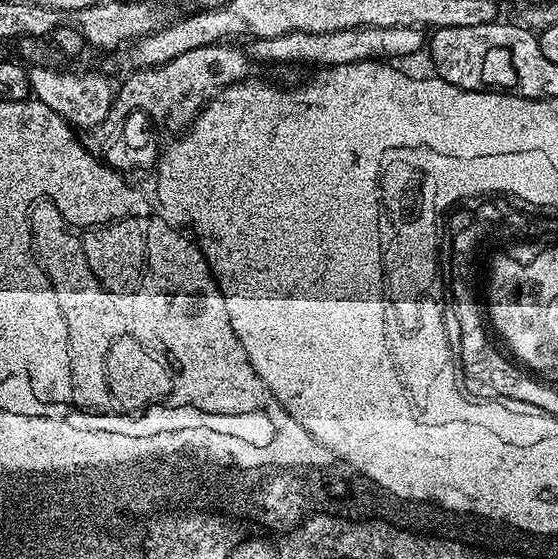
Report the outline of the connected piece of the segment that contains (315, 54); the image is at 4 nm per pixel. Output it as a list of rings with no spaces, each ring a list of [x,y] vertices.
[[[390,26],[389,28],[351,28],[337,32],[287,32],[281,36],[265,36],[251,41],[252,45],[246,48],[247,55],[253,61],[270,60],[276,64],[286,60],[294,60],[298,64],[316,64],[312,66],[331,66],[333,64],[359,64],[362,60],[380,60],[392,58],[388,56],[412,56],[416,51],[423,49],[426,44],[426,32],[423,28],[410,26]]]

